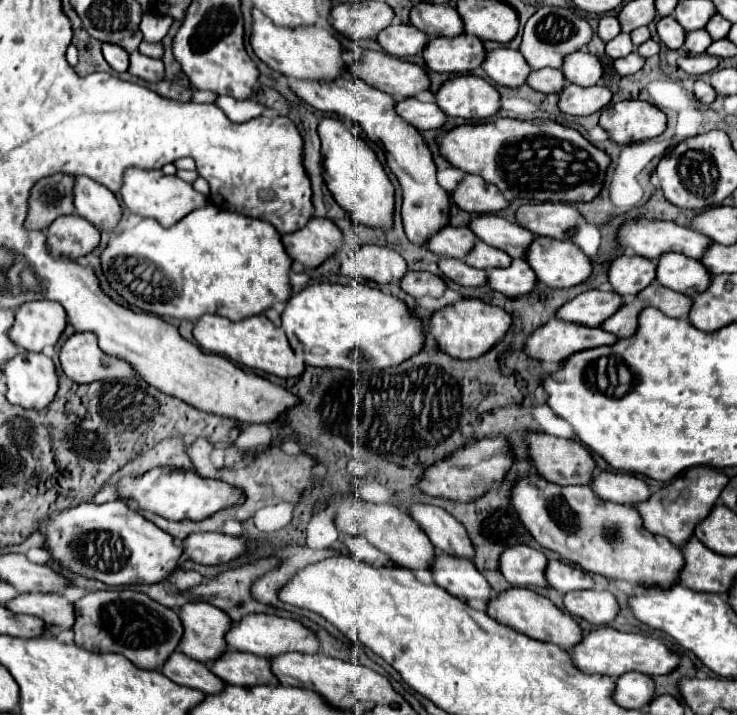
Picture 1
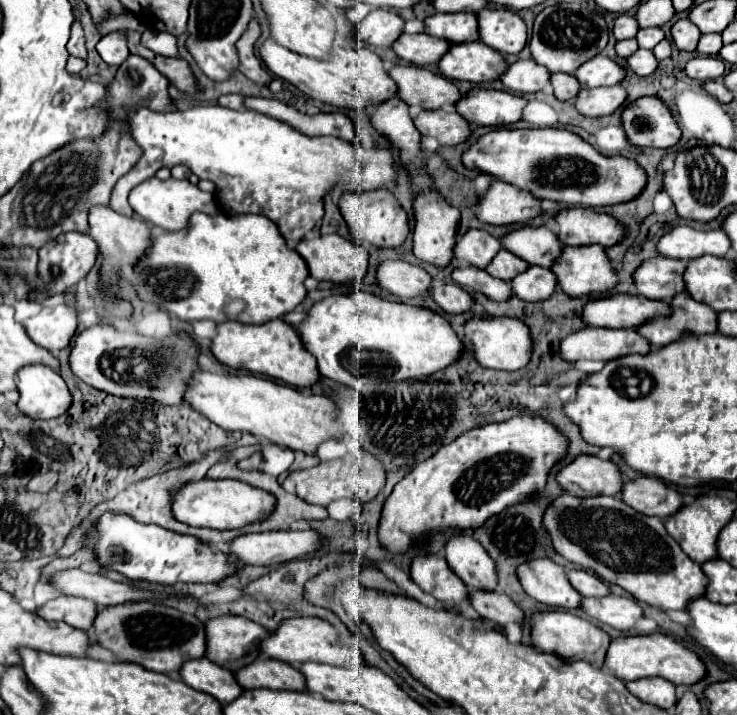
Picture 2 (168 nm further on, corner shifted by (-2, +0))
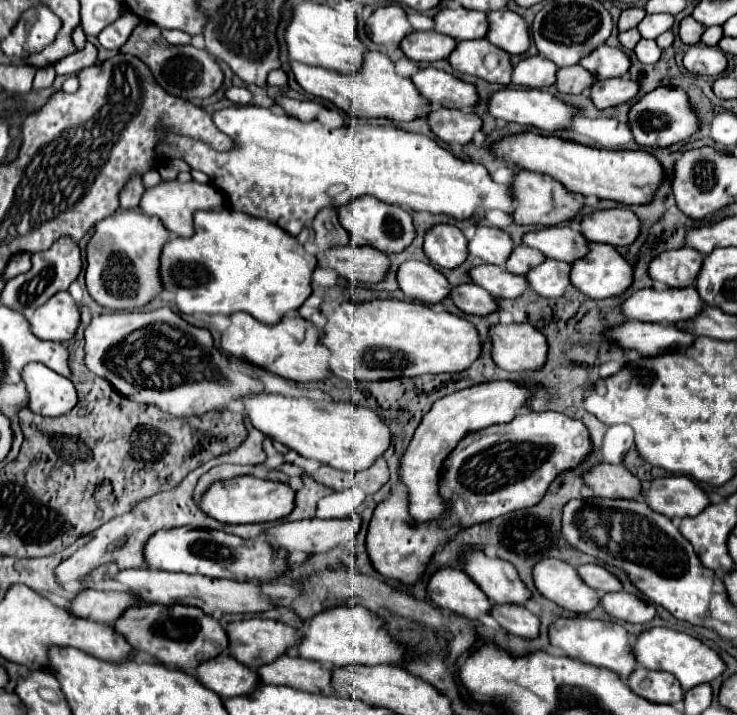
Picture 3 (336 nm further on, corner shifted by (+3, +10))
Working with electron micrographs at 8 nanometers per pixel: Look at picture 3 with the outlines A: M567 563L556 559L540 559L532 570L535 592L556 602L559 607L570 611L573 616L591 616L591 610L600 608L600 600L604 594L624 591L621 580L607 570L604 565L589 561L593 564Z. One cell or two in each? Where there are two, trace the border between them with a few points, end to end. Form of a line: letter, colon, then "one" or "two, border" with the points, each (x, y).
A: two, border (576, 566), (575, 569), (578, 575), (602, 596)

